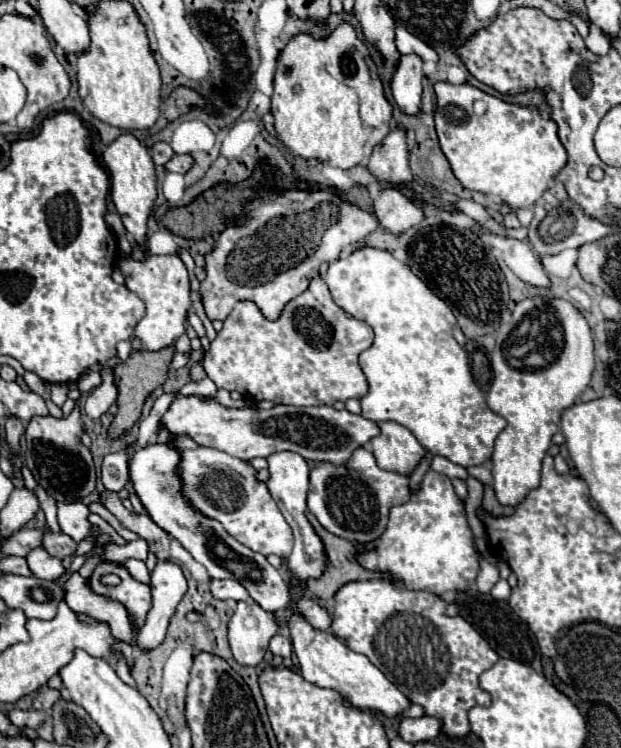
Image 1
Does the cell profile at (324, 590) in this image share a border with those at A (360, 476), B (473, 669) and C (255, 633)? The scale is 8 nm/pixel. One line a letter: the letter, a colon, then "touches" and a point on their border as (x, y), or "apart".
A: touches (330, 531)
B: touches (360, 580)
C: apart

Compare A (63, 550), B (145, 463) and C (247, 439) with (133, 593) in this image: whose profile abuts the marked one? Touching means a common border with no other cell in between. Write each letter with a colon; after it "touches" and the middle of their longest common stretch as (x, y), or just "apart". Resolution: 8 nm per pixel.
A: apart
B: apart
C: apart

